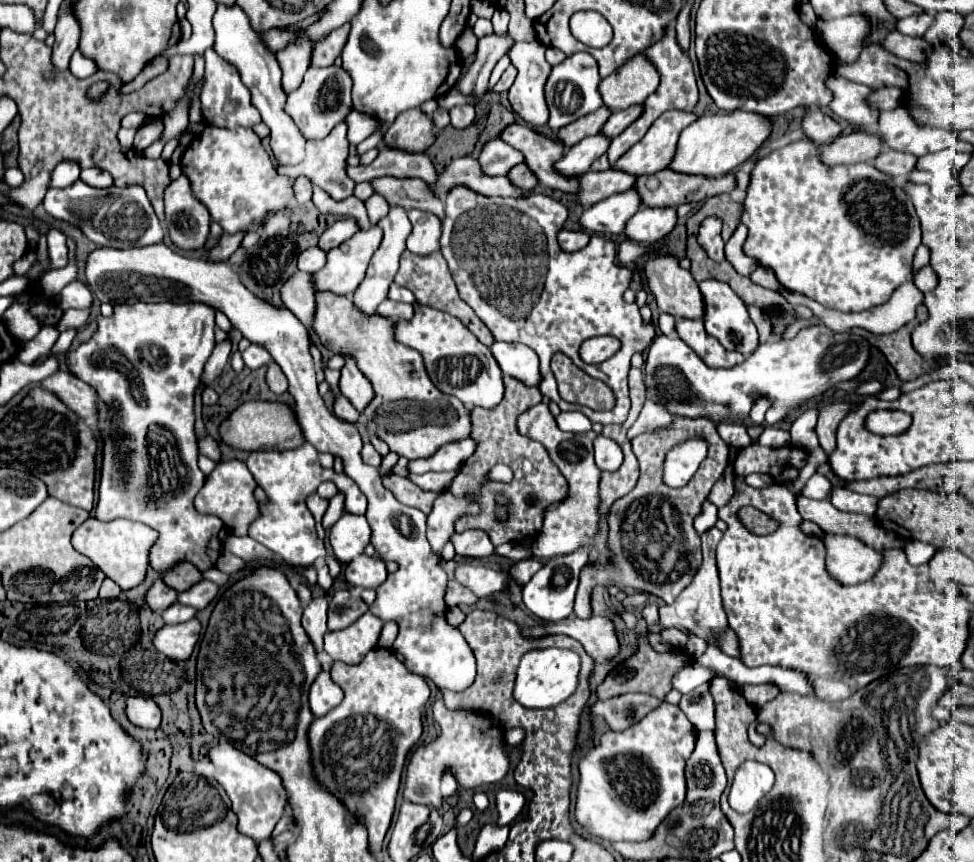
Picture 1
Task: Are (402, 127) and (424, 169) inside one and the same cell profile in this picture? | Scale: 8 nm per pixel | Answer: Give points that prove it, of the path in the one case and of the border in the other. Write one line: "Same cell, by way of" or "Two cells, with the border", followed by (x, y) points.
Two cells, with the border (382, 143), (388, 144), (390, 147), (393, 148), (408, 150), (409, 152), (425, 153)

